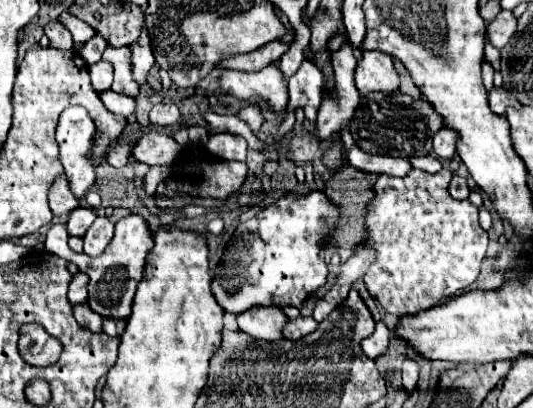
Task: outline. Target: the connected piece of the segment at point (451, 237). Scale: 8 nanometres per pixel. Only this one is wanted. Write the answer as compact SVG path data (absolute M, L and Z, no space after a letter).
M410 169L404 177L380 175L372 185L374 199L368 201L366 207L366 237L360 245L372 247L376 251L376 259L362 281L366 291L384 307L384 311L392 315L412 315L422 309L430 309L468 289L478 279L488 247L488 233L484 233L478 225L478 207L474 207L468 199L458 201L448 193L450 179L452 173L448 169L440 169L434 175Z

